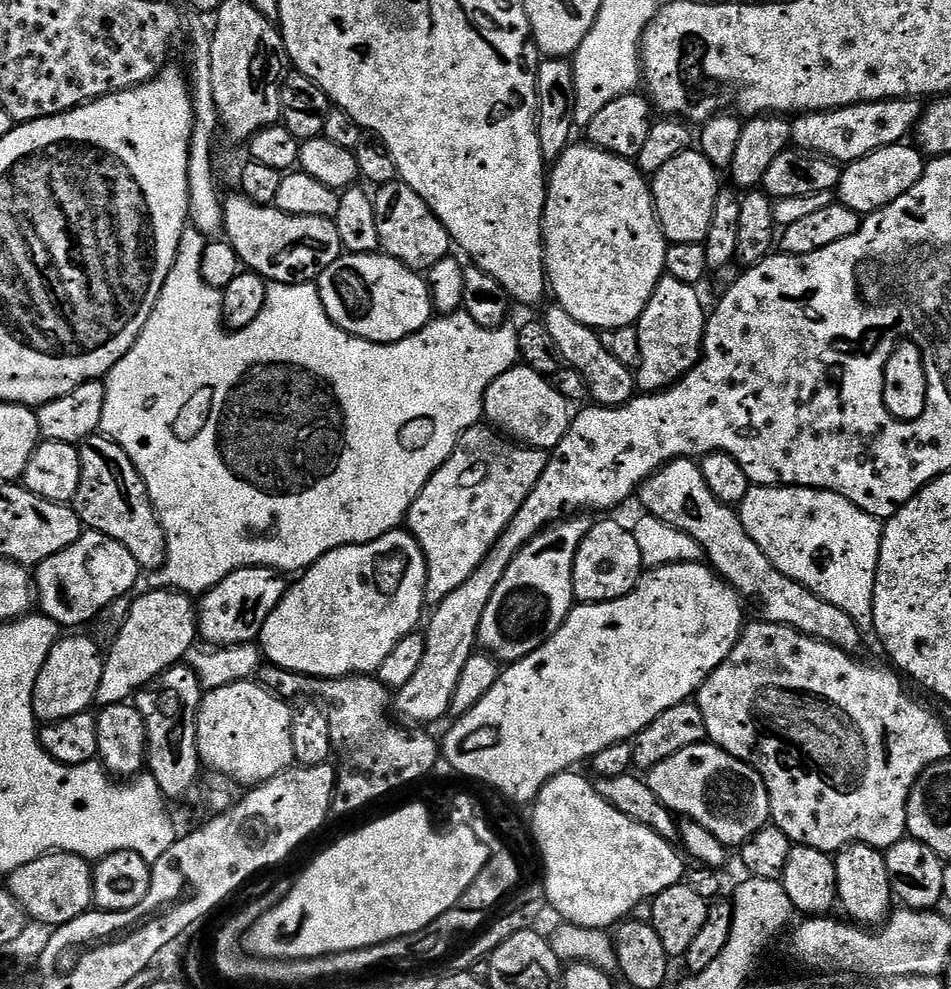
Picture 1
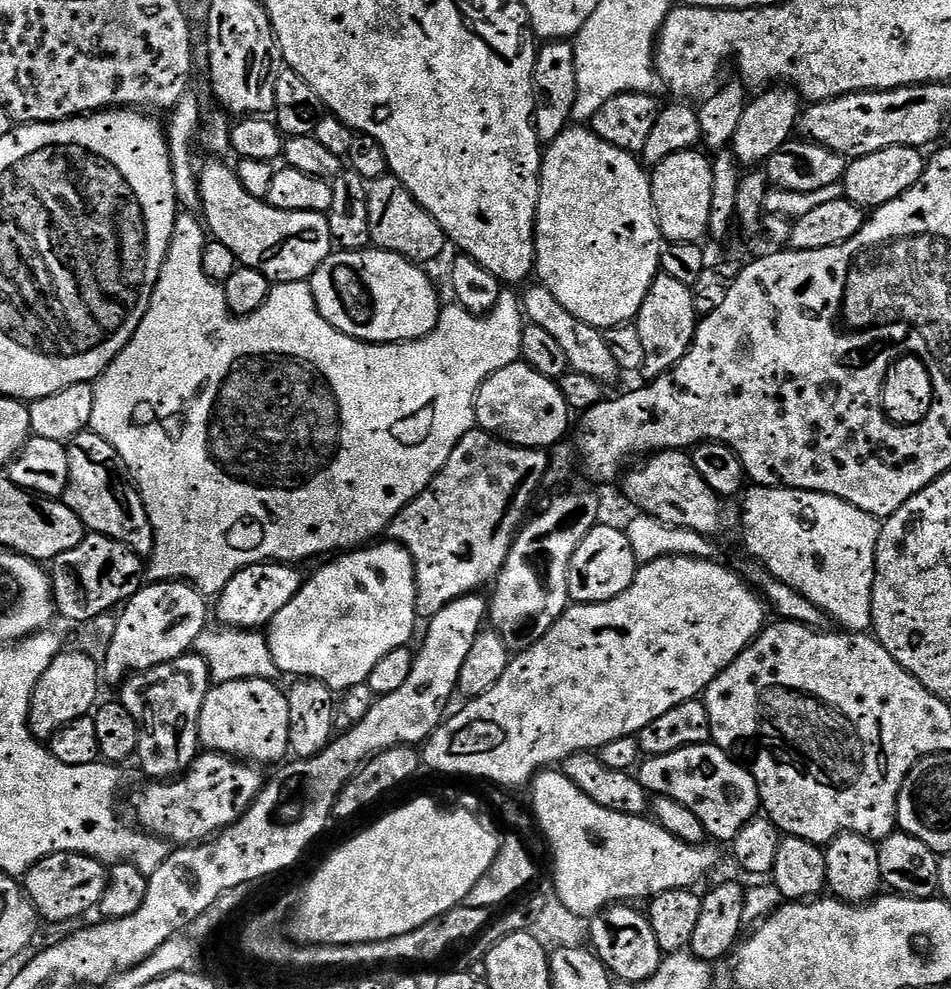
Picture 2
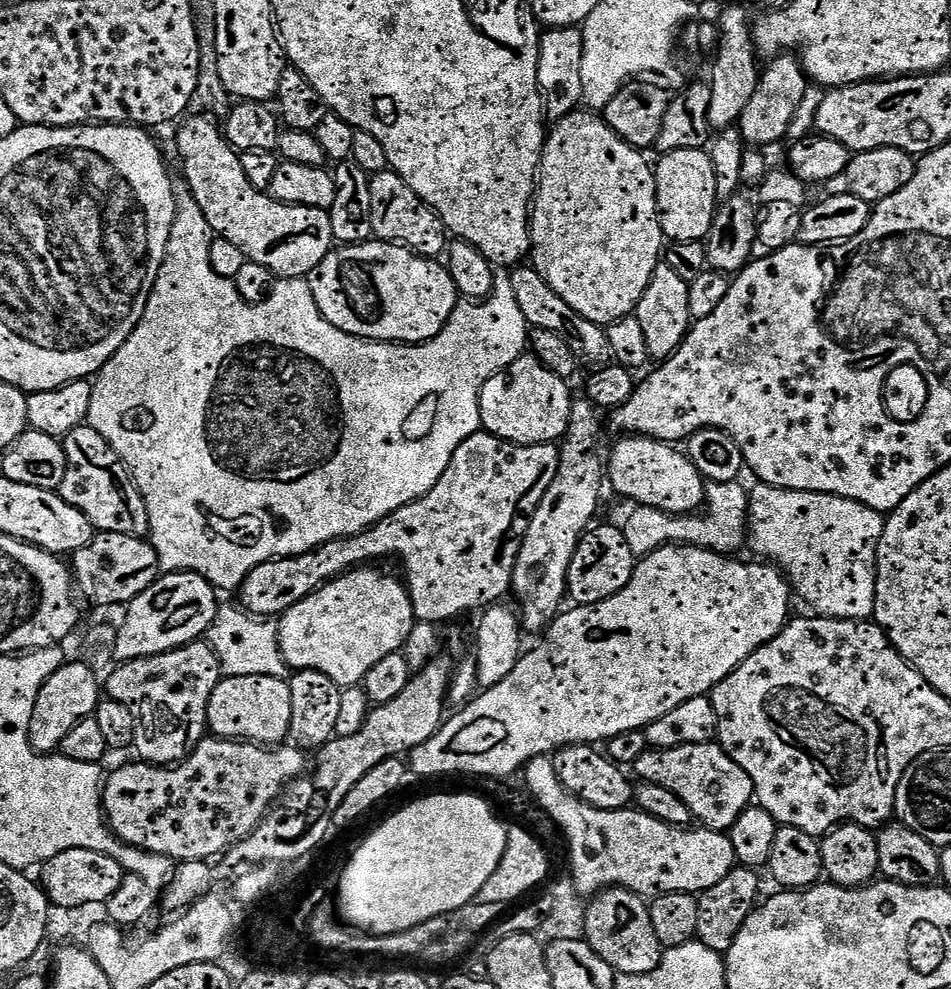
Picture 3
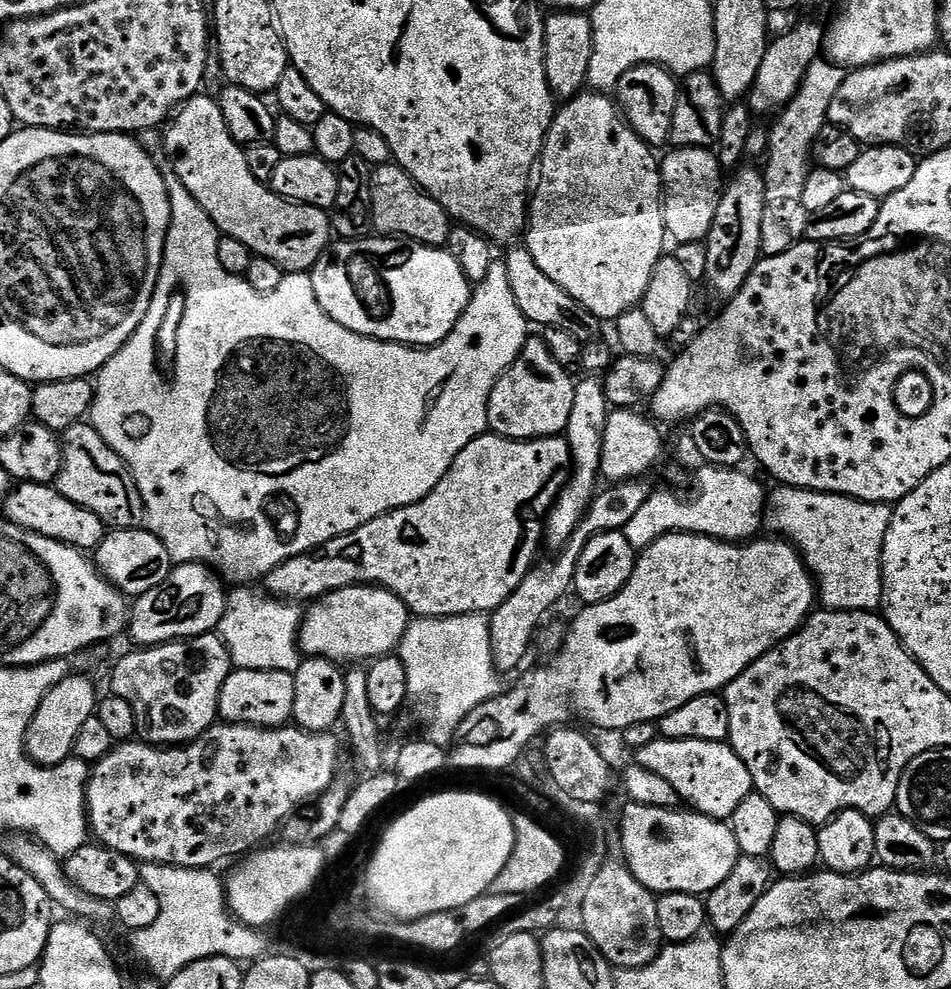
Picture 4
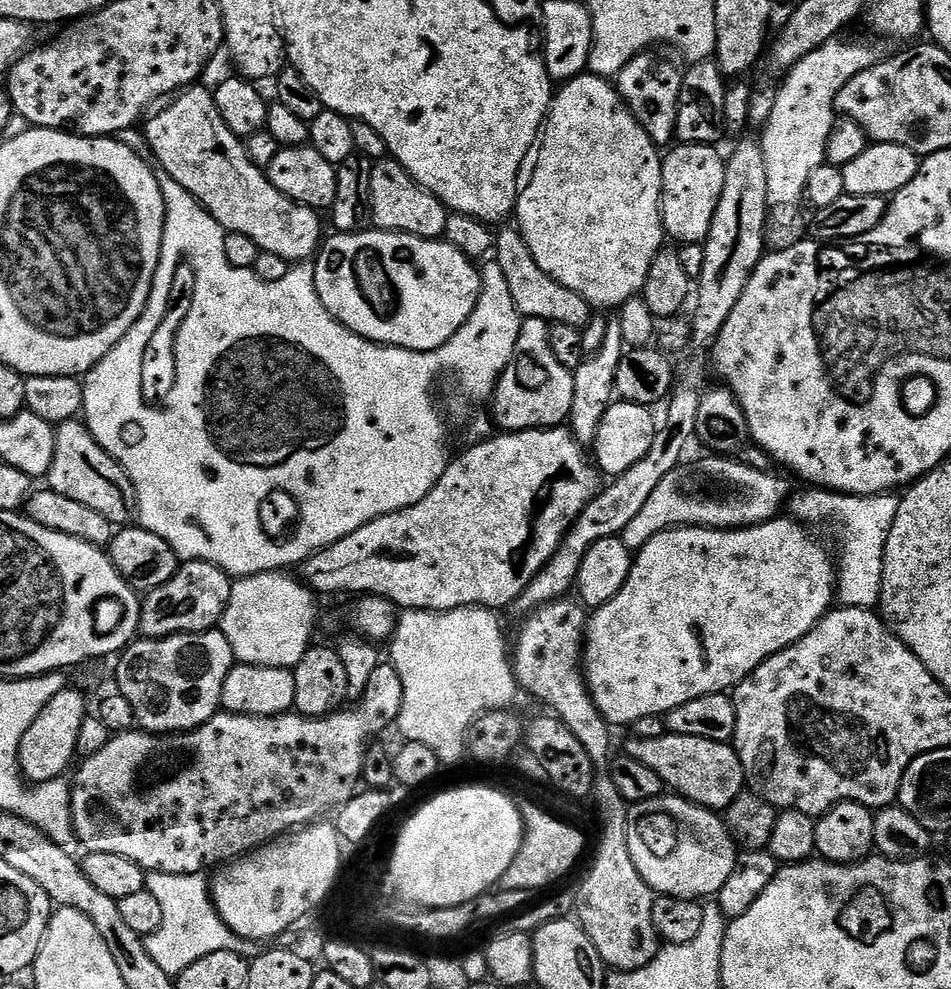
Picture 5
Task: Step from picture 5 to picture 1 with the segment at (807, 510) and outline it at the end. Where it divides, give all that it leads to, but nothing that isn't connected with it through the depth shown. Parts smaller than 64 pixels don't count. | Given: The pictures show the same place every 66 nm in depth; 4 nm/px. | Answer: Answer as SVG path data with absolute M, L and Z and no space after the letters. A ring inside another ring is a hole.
M791 486L749 487L738 515L746 534L786 578L806 586L830 606L846 610L857 628L872 628L881 521L836 492Z

